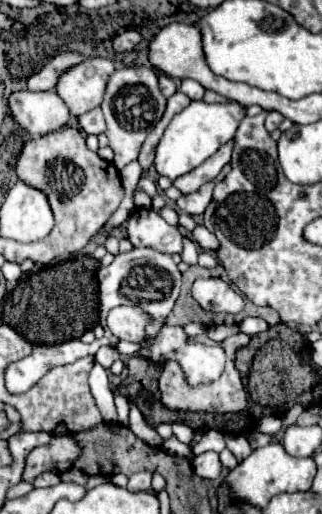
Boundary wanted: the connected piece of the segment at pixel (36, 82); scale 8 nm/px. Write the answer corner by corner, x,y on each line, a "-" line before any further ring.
56,55
54,59
50,59
38,73
28,77
28,89
30,91
48,91
54,89
54,83
58,81
58,75
66,69
72,67
74,63
80,63
82,57
80,55

